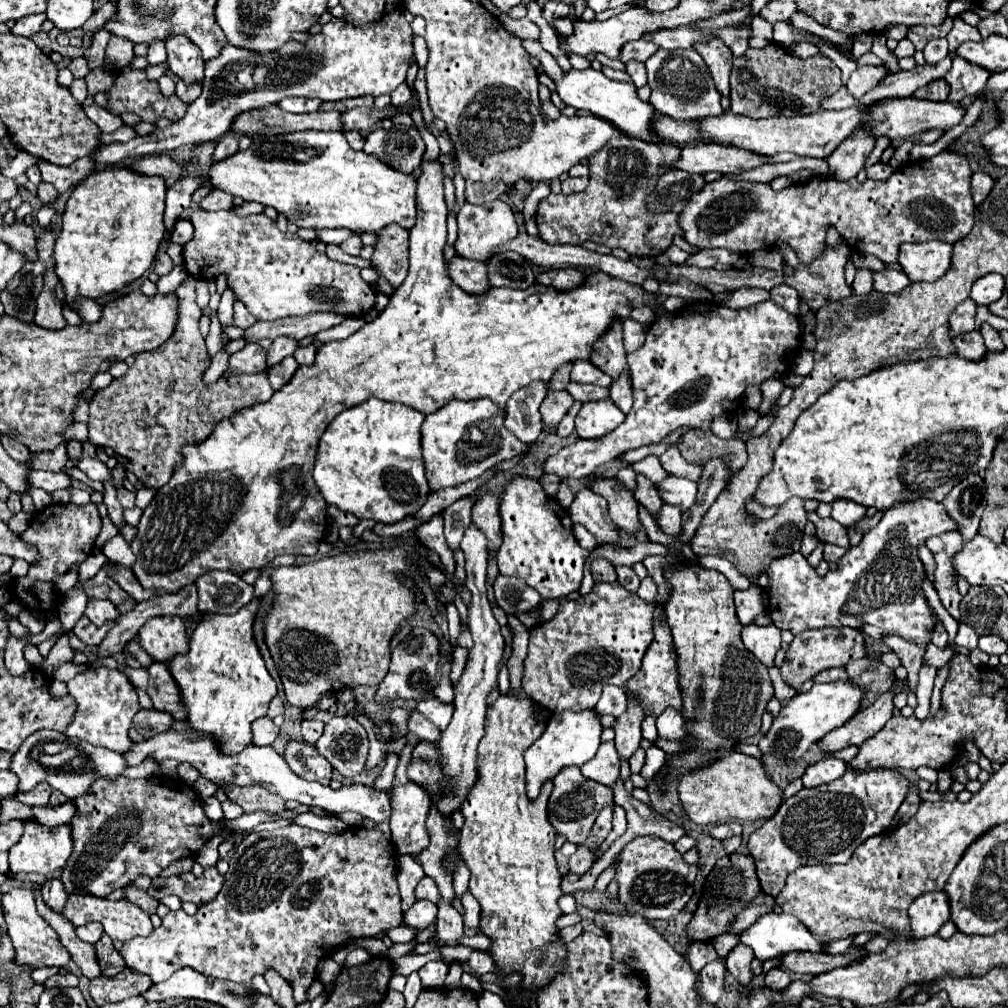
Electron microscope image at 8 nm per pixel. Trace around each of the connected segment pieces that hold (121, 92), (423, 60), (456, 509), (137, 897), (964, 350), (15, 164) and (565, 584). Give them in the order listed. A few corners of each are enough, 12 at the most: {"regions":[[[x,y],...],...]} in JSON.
{"regions":[[[126,65],[106,91],[114,115],[180,121],[188,103],[164,97],[144,69]],[[416,36],[413,42],[414,55],[419,67],[428,61],[425,39]],[[472,497],[444,509],[444,537],[452,551],[460,549],[470,527]],[[126,887],[126,899],[148,915],[154,915],[158,901],[146,891]],[[978,331],[952,337],[958,355],[980,359],[986,353]],[[20,151],[10,167],[2,169],[6,177],[18,177],[28,167],[40,163],[32,153]],[[536,479],[500,493],[500,575],[546,599],[580,589],[590,553]]]}

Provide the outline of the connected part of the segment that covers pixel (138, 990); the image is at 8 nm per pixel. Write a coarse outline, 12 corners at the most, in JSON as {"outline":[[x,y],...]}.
{"outline":[[124,969],[90,981],[98,1007],[142,995],[150,977]]}

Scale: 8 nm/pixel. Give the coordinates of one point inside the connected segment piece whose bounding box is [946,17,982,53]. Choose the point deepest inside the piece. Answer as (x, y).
(961, 32)

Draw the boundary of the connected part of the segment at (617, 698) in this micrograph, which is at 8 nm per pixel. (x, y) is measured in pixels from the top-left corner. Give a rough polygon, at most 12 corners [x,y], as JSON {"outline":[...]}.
{"outline":[[606,685],[596,711],[620,717],[626,713],[622,687]]}

